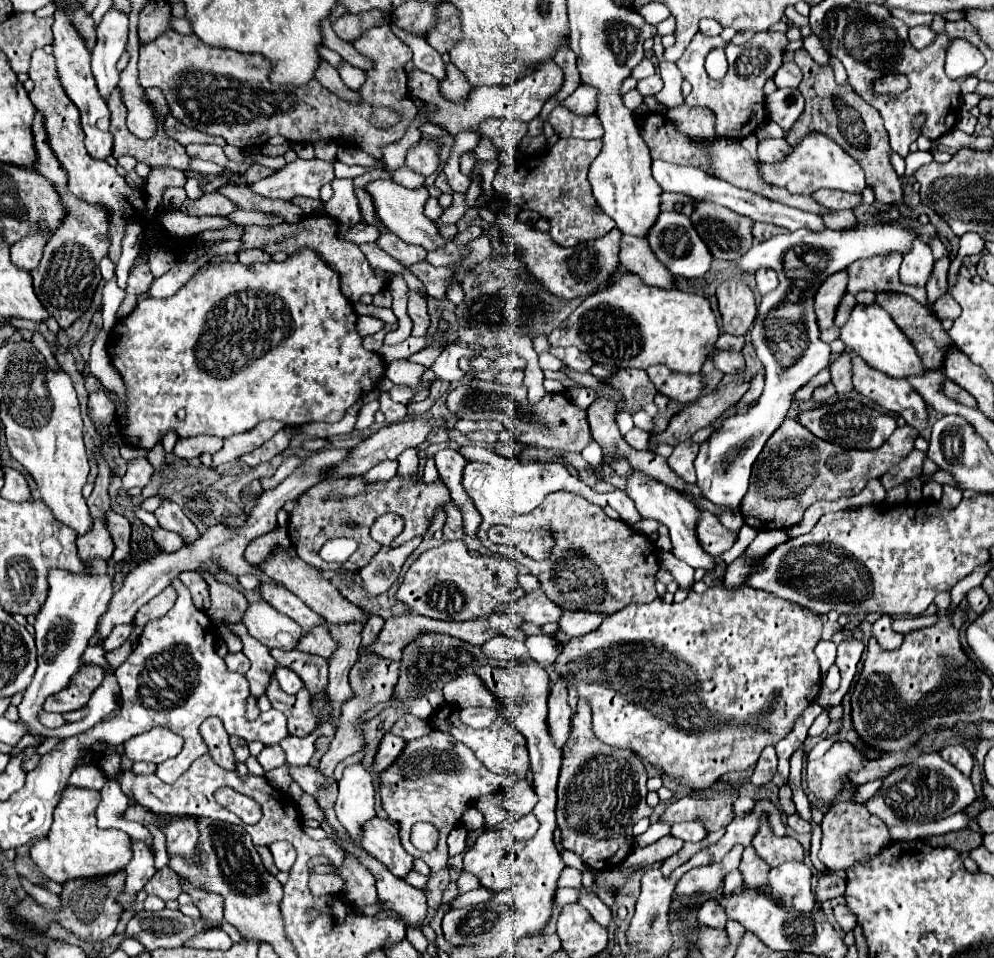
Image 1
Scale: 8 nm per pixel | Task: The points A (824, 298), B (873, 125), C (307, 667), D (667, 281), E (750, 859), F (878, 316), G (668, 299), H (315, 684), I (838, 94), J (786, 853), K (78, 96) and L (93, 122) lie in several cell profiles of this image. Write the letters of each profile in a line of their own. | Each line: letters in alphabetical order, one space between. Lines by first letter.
A
B I
C H
D
E
F
G
J
K L

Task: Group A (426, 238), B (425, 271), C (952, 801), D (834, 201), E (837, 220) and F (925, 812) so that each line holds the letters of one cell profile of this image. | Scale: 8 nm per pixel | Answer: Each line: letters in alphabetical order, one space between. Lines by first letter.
A
B
C F
D
E

